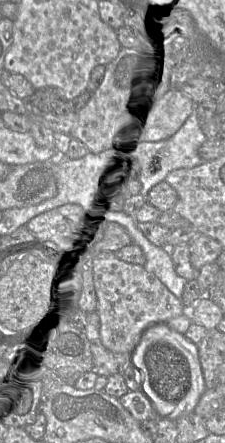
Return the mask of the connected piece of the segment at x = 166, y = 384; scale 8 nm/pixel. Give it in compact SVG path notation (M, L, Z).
M166 323L148 329L130 355L132 366L141 374L141 392L150 400L158 418L176 421L193 413L206 391L198 356L198 346Z

